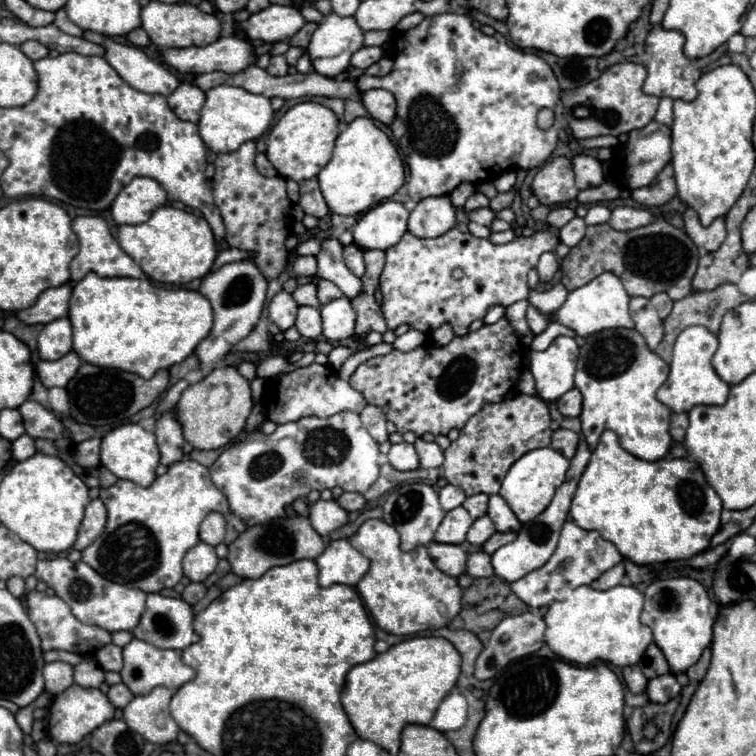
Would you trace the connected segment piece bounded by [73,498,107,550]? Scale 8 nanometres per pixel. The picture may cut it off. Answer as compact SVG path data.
M97 498L97 500L91 500L89 506L85 508L85 518L81 522L81 528L79 528L79 536L73 544L75 550L83 550L87 548L105 528L105 522L107 522L107 512L105 512L105 506L103 502Z

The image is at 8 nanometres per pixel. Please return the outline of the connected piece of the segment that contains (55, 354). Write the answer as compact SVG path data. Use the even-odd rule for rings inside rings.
M59 318L45 324L37 338L37 348L43 360L59 360L65 356L73 348L71 322L67 318Z

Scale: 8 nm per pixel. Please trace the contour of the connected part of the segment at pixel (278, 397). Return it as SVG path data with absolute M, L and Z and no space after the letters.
M311 364L305 368L297 368L295 372L281 374L275 378L269 378L265 382L265 396L263 396L263 408L267 414L267 420L273 420L275 424L285 424L293 422L305 416L319 416L327 418L343 410L351 412L361 412L365 408L365 398L361 392L353 390L349 382L341 380L337 372L329 366L321 364Z

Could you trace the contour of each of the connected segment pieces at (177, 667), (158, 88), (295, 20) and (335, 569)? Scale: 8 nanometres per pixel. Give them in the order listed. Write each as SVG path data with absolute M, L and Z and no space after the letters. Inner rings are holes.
M133 638L125 648L123 648L123 670L121 670L121 678L123 684L127 684L127 688L133 694L145 694L151 692L157 686L165 686L171 690L177 690L181 684L193 680L195 672L193 668L189 668L187 664L183 664L181 654L177 650L161 650L155 648L143 640Z
M85 32L87 40L93 40L95 44L105 46L105 58L107 62L117 70L117 74L135 90L145 94L163 94L169 96L177 86L179 80L169 72L169 68L163 68L157 60L153 60L147 52L135 46L119 44L111 38L105 38L103 34Z
M271 4L269 8L251 14L245 22L237 22L235 28L243 30L249 40L281 42L289 40L303 24L305 20L297 8Z
M335 540L317 558L317 566L321 588L327 588L331 584L355 586L369 570L369 560L347 540Z

